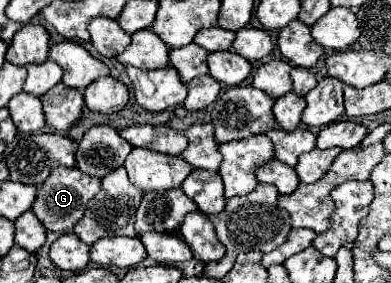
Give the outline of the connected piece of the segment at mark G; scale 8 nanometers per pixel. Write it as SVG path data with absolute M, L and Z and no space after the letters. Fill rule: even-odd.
M59 165L51 171L51 175L45 179L41 189L37 191L37 199L33 203L33 213L41 219L41 223L49 231L69 233L73 229L73 225L83 217L89 199L93 199L99 189L101 189L101 179L89 177L89 175L81 173L77 167Z

